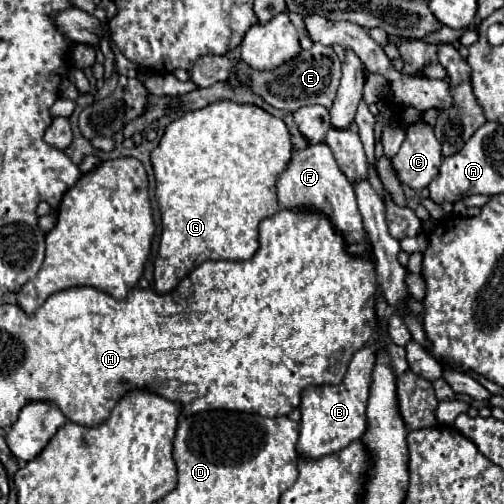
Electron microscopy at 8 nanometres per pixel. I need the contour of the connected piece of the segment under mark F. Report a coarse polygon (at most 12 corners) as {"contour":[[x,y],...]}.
{"contour":[[327,144],[293,152],[283,208],[329,214],[349,252],[369,248],[353,184]]}

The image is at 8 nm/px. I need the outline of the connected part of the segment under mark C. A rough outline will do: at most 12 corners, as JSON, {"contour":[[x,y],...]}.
{"contour":[[401,112],[407,138],[391,160],[399,180],[425,188],[443,160],[433,128]]}

